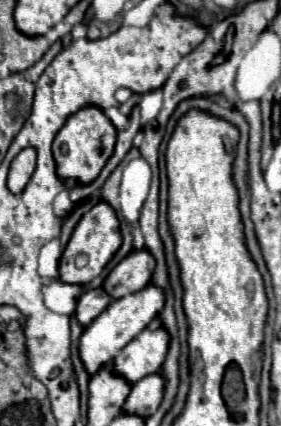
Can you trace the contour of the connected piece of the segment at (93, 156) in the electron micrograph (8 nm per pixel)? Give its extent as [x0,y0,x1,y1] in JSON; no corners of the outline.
[52,108,116,184]

